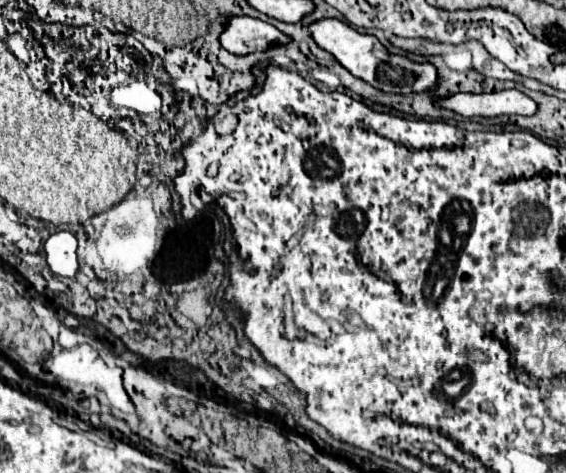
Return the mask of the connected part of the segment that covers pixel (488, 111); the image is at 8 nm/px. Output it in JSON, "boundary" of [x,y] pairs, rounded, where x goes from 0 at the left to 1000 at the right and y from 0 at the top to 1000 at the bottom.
{"boundary":[[[896,188],[896,192],[878,192],[878,197],[853,197],[853,201],[836,201],[836,197],[807,197],[793,209],[776,214],[779,226],[790,226],[818,247],[878,247],[878,243],[945,243],[949,239],[949,218],[924,201],[917,188]]]}

